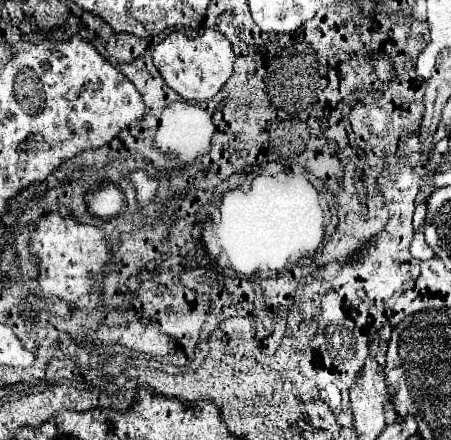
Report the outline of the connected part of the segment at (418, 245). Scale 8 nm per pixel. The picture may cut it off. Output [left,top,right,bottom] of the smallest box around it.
[411,231,435,261]

